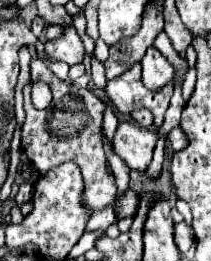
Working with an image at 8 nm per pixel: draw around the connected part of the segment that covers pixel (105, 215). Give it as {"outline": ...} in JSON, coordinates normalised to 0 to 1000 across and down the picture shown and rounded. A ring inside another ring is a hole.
{"outline":[[[507,793],[507,801],[479,801],[460,816],[441,816],[422,831],[422,854],[479,854],[469,877],[507,877],[517,862],[545,854],[545,831],[536,831],[536,793]]]}

